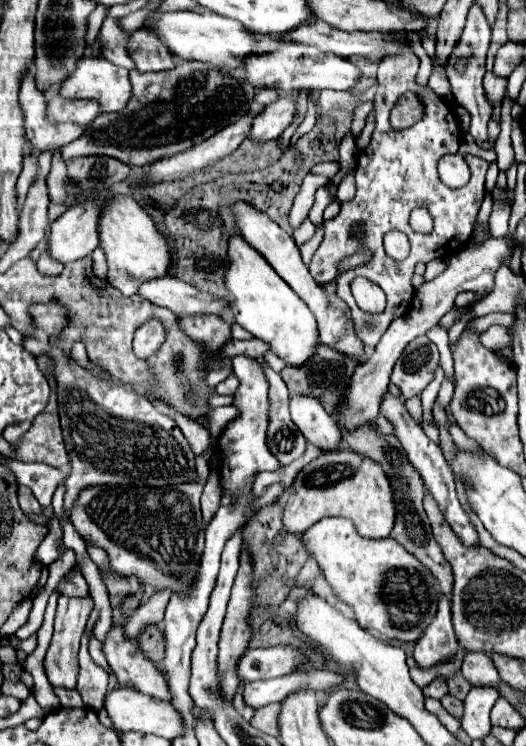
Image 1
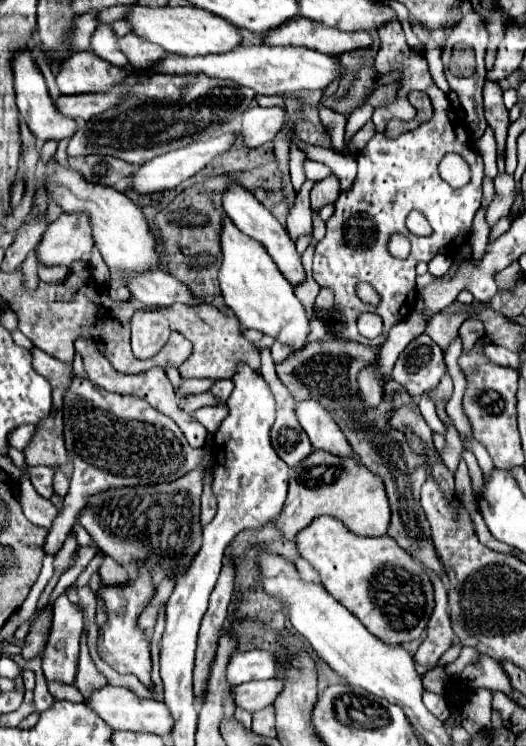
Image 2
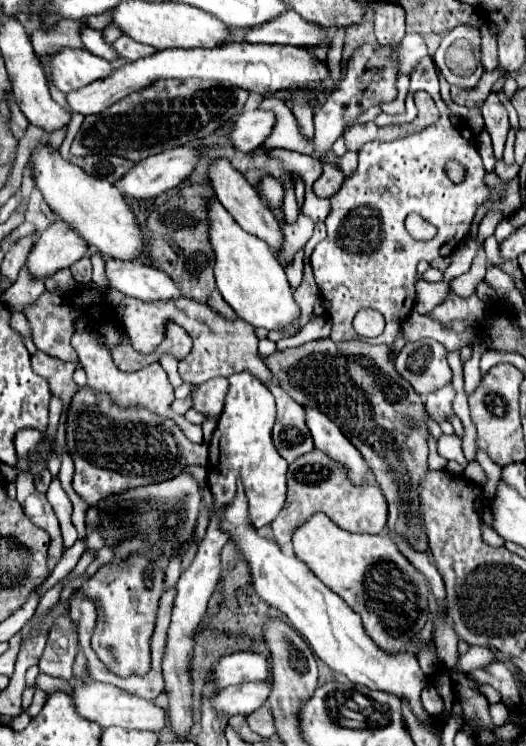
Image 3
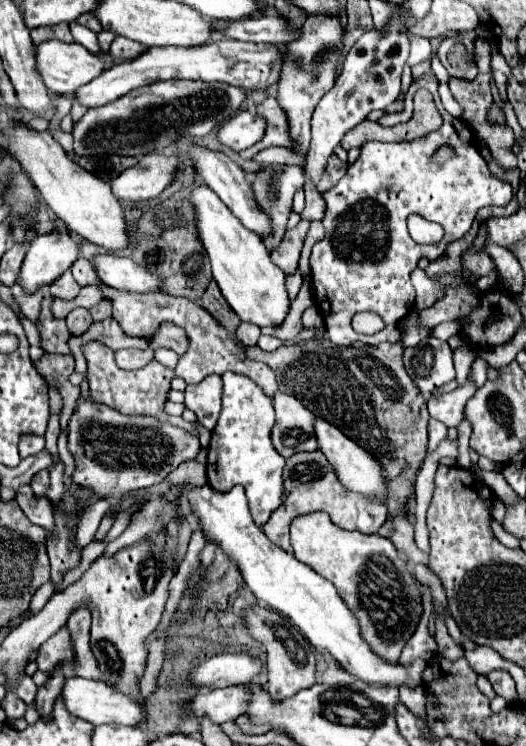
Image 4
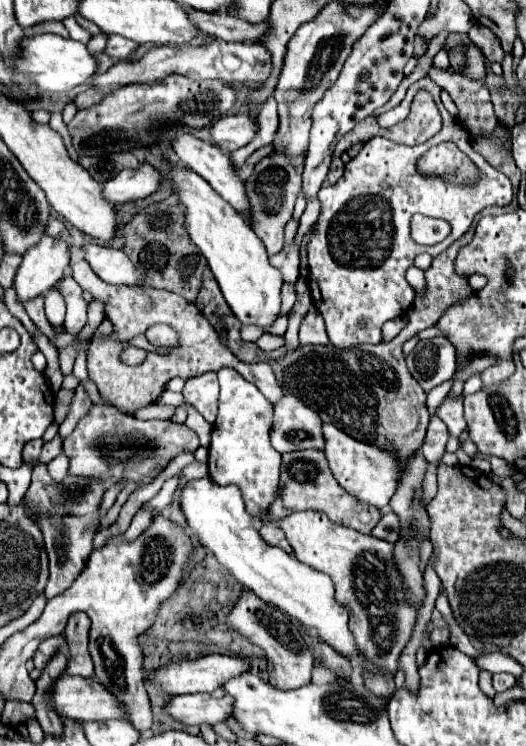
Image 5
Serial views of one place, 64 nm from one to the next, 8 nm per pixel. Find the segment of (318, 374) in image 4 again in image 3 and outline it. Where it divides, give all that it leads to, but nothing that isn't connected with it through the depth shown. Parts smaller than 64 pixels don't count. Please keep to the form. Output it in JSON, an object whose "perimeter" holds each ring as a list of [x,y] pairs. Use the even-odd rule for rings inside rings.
{"perimeter":[[[322,338],[322,340],[302,344],[298,348],[278,350],[270,354],[264,360],[264,364],[278,378],[280,386],[298,404],[302,404],[304,408],[318,408],[320,412],[324,412],[366,458],[382,494],[388,500],[388,530],[406,536],[418,550],[428,550],[426,538],[420,538],[424,536],[424,526],[422,526],[422,514],[420,514],[420,502],[418,502],[418,484],[428,470],[426,410],[420,394],[412,390],[408,380],[404,380],[396,372],[396,364],[390,348],[384,344],[370,346],[360,340],[336,344],[330,338]]]}

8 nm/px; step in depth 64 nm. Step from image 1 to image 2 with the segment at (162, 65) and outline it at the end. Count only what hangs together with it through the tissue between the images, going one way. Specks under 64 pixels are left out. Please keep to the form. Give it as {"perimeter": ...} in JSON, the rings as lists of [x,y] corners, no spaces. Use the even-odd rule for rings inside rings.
{"perimeter":[[[132,34],[122,36],[118,40],[118,46],[134,68],[148,68],[148,64],[156,64],[156,60],[162,60],[166,56],[164,48],[156,48],[154,44],[136,40],[136,36],[132,36]]]}

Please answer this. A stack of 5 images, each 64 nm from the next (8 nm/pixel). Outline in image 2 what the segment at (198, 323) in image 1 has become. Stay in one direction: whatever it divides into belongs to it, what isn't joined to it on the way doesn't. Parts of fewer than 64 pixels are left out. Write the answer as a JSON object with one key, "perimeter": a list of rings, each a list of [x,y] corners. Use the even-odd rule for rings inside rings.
{"perimeter":[[[172,304],[154,310],[136,310],[130,318],[130,330],[134,328],[174,328],[184,332],[194,344],[194,354],[180,366],[182,378],[232,378],[240,362],[260,372],[260,352],[256,344],[242,334],[242,324],[236,316],[226,316],[212,304]]]}

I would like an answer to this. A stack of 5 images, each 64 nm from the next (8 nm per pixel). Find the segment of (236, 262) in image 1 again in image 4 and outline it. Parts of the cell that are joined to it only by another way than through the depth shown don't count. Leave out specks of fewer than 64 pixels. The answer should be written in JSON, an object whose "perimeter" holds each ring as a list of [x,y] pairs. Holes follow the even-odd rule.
{"perimeter":[[[206,186],[192,188],[190,204],[196,214],[198,240],[210,258],[214,280],[230,308],[240,316],[240,320],[252,322],[256,326],[280,324],[286,318],[290,306],[284,286],[284,272],[272,264],[270,252],[264,248],[260,236],[244,228],[230,208]]]}

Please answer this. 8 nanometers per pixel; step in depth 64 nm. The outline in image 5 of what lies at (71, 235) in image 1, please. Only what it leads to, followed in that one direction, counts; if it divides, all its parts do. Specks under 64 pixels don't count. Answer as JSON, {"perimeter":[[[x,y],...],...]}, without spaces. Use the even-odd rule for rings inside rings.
{"perimeter":[[[44,236],[36,248],[30,248],[18,266],[14,290],[18,302],[28,302],[54,288],[70,264],[70,250],[64,240]]]}

